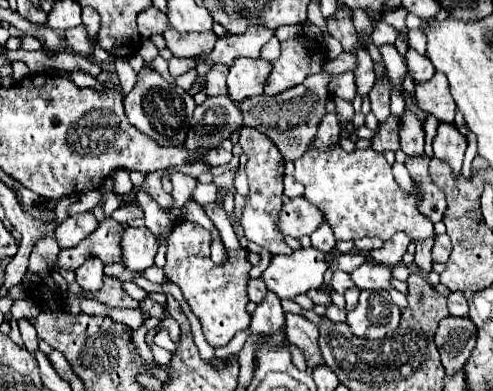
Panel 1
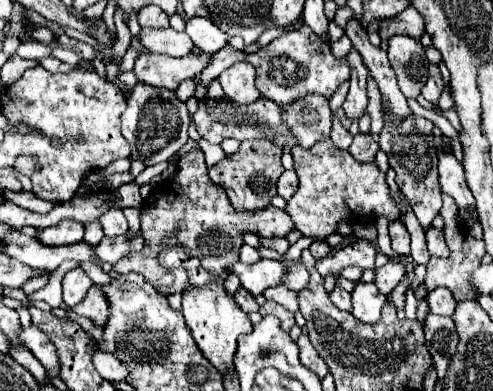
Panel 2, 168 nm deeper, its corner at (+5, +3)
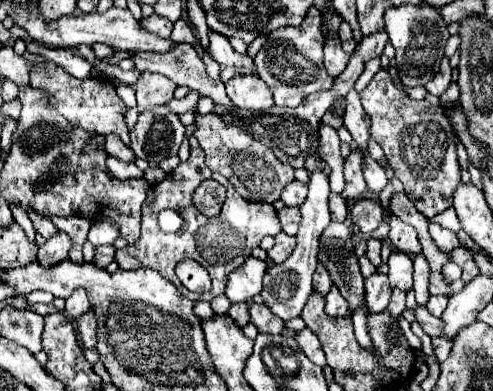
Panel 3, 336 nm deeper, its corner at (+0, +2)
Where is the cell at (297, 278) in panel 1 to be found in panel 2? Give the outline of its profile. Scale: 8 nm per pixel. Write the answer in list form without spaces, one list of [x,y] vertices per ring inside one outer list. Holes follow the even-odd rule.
[[[260,260],[250,266],[236,262],[232,272],[240,276],[240,286],[244,290],[248,290],[252,296],[258,296],[266,288],[280,284],[280,276],[284,276],[284,264],[280,260]]]

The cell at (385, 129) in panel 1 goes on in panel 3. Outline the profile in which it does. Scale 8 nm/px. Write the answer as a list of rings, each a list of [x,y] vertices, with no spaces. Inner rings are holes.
[[[353,149],[345,159],[345,191],[341,193],[345,199],[359,199],[367,189],[365,179],[361,175],[363,159],[365,159],[365,153],[361,153],[361,149]]]

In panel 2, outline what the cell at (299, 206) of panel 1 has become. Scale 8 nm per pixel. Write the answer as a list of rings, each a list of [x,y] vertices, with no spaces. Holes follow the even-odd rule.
[[[196,144],[188,150],[176,168],[172,180],[162,180],[150,194],[150,198],[140,208],[140,236],[144,238],[144,248],[140,252],[132,252],[112,268],[118,274],[140,272],[158,292],[170,296],[172,294],[172,274],[158,274],[158,254],[170,244],[184,244],[188,256],[198,258],[206,272],[226,278],[232,272],[232,266],[238,262],[242,238],[246,232],[258,234],[262,238],[286,236],[292,230],[292,220],[284,210],[274,206],[250,212],[250,210],[234,210],[224,188],[214,184],[208,176],[208,168],[204,162],[204,154]]]

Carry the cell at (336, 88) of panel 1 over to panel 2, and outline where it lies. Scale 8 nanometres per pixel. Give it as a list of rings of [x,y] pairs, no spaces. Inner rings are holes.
[[[302,26],[296,32],[284,32],[266,48],[254,54],[244,54],[238,62],[248,62],[256,68],[256,86],[260,94],[280,106],[304,98],[306,94],[322,94],[324,98],[330,98],[338,86],[350,78],[348,62],[334,58],[330,46],[318,40],[308,26]]]

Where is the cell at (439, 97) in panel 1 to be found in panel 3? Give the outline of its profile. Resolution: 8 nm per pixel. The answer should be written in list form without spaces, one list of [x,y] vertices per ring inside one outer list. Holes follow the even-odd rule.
[[[443,59],[441,61],[441,71],[425,85],[425,89],[431,93],[431,95],[443,95],[445,93],[445,89],[449,87],[449,83],[451,83],[451,67],[449,67],[449,61],[447,59]]]

